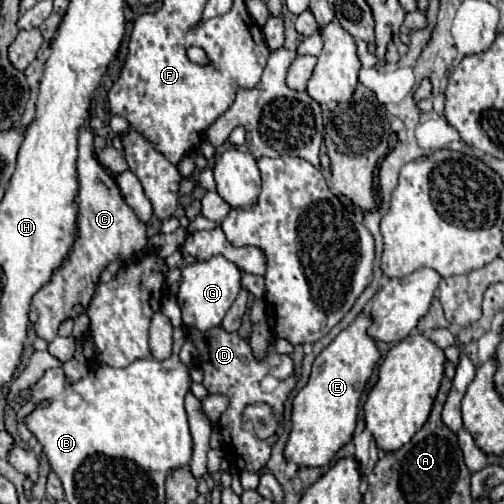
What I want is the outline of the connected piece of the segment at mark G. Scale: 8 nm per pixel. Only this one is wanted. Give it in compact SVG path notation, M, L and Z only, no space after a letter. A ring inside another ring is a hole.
M221 255L211 257L209 261L197 261L193 257L185 257L181 275L183 275L183 281L179 285L177 303L183 313L183 323L195 325L201 331L221 325L225 313L235 303L237 293L241 291L241 271L237 269L237 265L223 259Z

